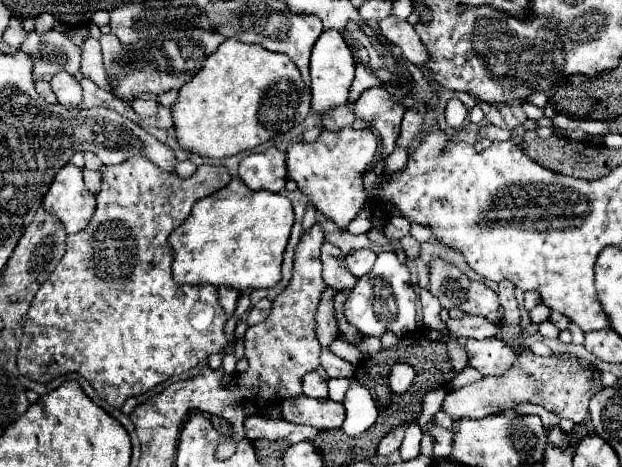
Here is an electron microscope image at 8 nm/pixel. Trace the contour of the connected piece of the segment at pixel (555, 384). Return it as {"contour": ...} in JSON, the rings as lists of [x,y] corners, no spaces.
{"contour":[[[524,351],[524,353],[520,353],[518,363],[514,363],[514,367],[506,375],[482,377],[480,381],[476,381],[472,385],[450,391],[446,395],[440,411],[444,411],[446,415],[450,415],[456,421],[462,417],[482,419],[486,415],[510,409],[516,403],[530,401],[530,403],[542,405],[546,411],[550,411],[558,417],[566,417],[566,419],[572,419],[574,423],[582,423],[588,415],[590,397],[596,391],[600,391],[602,387],[604,385],[600,381],[598,369],[584,359],[578,359],[578,357],[560,359],[556,355],[540,357],[540,355],[534,355],[532,351]]]}

